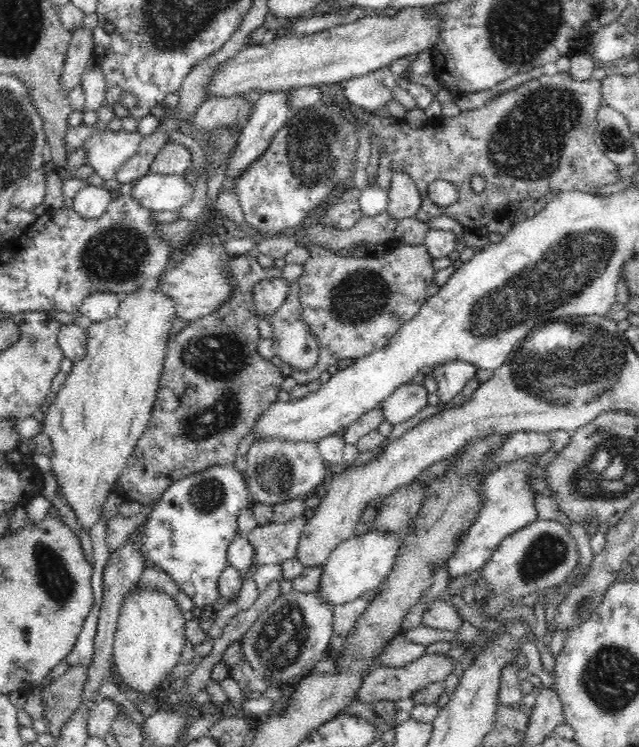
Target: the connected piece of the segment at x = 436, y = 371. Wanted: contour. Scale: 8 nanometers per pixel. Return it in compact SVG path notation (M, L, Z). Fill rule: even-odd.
M454 359L440 366L436 366L429 370L429 372L433 375L433 378L437 381L438 389L437 395L440 398L440 402L451 405L450 401L456 394L461 394L462 390L464 390L464 386L470 382L470 379L476 379L476 372L478 372L478 367L474 366L472 363L468 363L466 361Z

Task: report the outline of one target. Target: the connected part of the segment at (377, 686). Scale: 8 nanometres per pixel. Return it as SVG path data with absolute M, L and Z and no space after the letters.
M425 652L420 658L403 667L389 667L378 665L372 670L362 682L356 699L364 703L374 703L380 700L398 701L400 699L412 698L426 685L446 681L447 676L454 672L455 661L444 654L430 654Z

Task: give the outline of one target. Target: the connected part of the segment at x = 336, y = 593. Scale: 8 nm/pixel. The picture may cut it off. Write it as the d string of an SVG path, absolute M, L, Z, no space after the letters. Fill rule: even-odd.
M373 529L340 542L323 564L319 580L319 593L323 601L329 602L332 607L348 604L381 587L394 566L401 542L402 539L395 534L376 532Z

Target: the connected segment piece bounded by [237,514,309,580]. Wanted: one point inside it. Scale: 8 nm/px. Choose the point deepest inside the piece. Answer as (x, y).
(273, 543)

